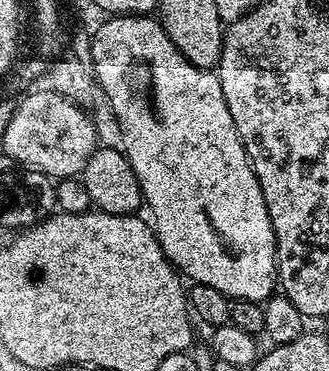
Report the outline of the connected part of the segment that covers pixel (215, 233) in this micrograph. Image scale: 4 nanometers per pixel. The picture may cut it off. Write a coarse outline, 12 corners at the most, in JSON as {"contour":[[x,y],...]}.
{"contour":[[90,40],[167,260],[265,303],[278,245],[217,73]]}

